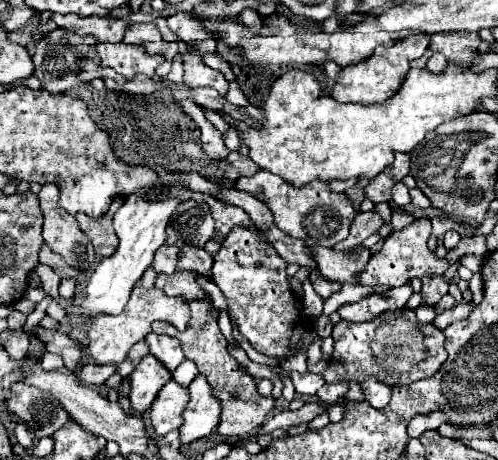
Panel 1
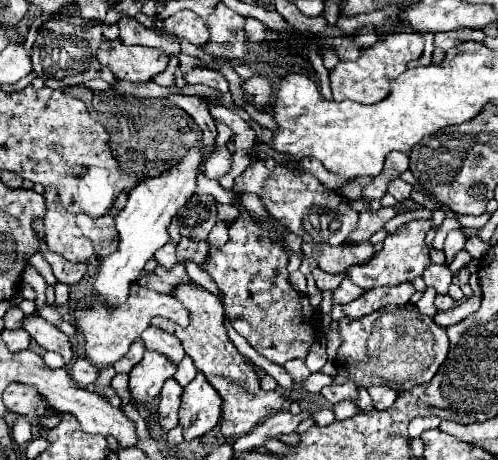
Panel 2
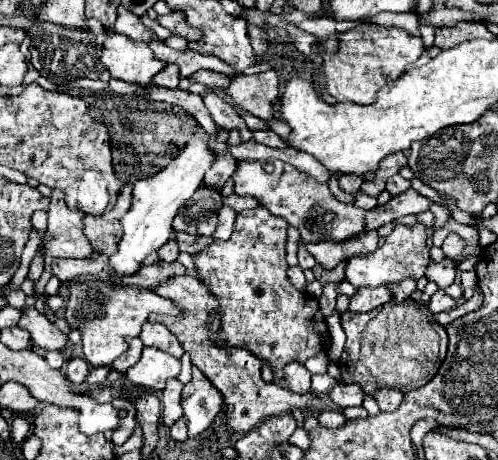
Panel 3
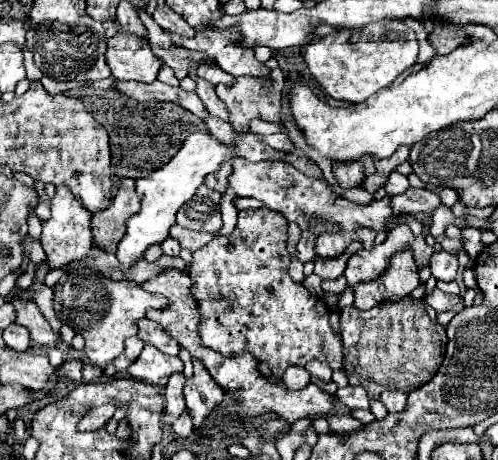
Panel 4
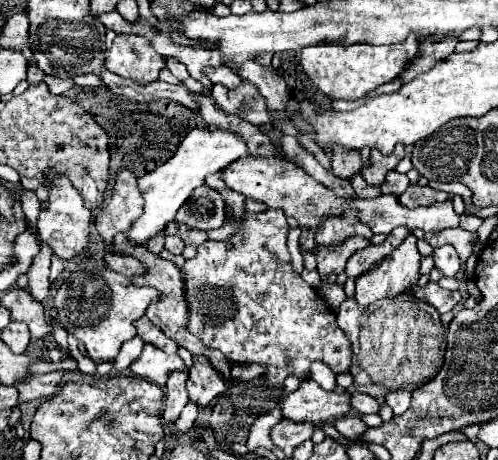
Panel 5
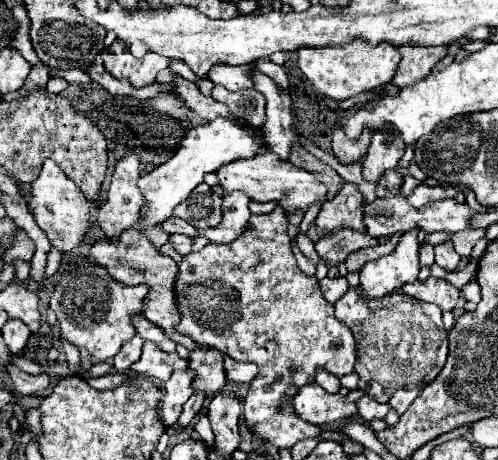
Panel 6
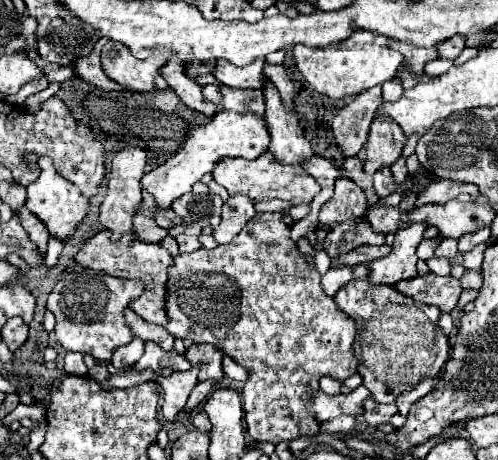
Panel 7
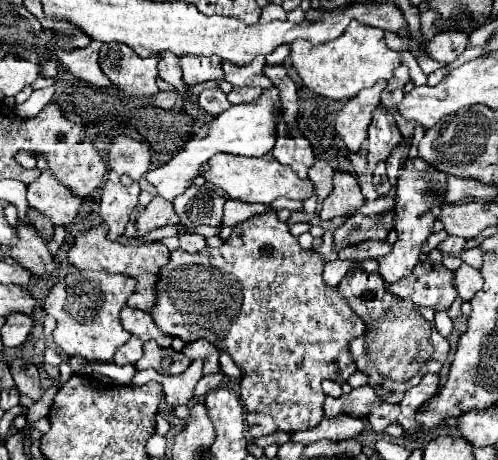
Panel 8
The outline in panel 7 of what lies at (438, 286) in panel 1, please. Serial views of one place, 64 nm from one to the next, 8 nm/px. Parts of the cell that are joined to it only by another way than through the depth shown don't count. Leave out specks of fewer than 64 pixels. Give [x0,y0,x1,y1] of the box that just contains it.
[436,238,458,260]

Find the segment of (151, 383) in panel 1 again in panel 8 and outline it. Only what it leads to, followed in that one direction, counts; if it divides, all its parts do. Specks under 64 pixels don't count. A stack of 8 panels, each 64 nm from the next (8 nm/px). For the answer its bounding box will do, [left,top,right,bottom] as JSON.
[134,340,190,374]

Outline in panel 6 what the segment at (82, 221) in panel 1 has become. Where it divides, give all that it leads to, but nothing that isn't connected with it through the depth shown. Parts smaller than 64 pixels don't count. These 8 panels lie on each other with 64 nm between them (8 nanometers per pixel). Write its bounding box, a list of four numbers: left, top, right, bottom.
[98,154,144,238]

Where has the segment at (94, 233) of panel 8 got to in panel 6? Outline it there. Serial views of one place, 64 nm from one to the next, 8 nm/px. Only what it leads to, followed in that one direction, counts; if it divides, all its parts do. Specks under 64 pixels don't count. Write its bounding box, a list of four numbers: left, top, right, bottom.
[86,226,200,350]

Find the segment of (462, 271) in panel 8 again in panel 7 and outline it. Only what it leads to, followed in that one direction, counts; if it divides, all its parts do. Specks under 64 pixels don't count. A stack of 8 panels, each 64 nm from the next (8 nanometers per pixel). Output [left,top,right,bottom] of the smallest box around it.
[460,270,482,290]

